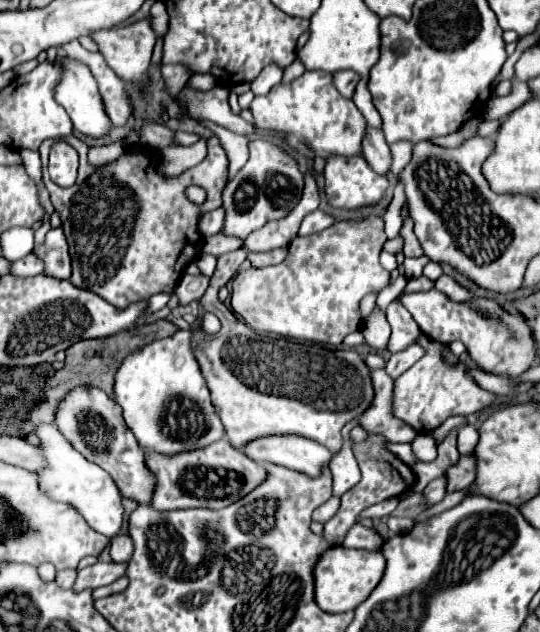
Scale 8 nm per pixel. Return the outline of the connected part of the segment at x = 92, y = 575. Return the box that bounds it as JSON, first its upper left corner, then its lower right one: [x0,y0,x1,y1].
[73,562,127,592]

